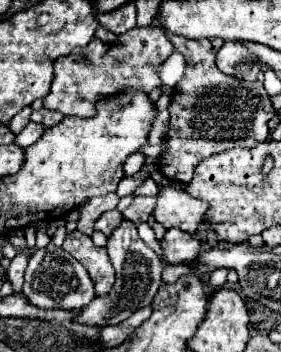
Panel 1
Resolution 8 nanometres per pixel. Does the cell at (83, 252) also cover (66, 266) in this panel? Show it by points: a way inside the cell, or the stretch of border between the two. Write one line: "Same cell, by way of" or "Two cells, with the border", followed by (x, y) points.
Two cells, with the border (62, 247), (66, 252), (71, 253), (84, 268), (88, 269), (94, 281), (97, 295)

